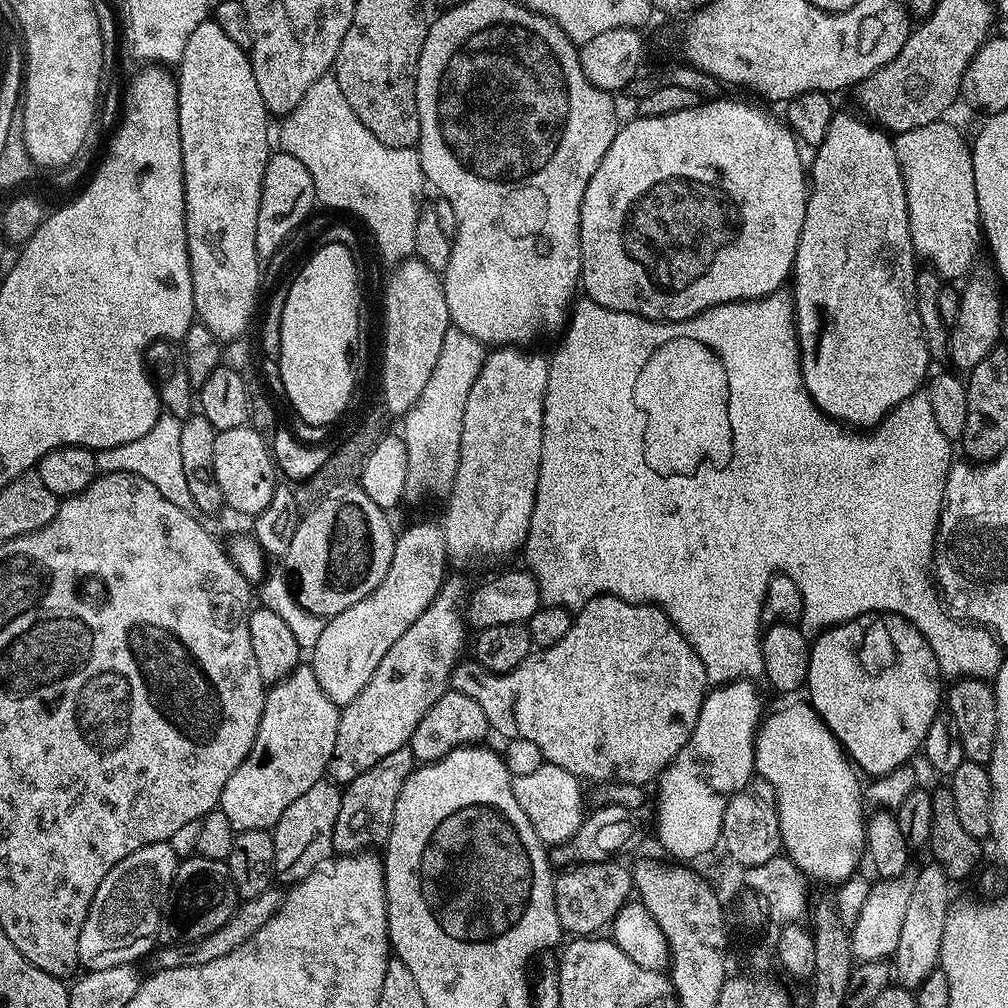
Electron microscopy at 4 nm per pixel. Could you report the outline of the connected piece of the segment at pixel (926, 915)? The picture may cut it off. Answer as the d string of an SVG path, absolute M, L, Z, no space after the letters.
M928 862L914 876L910 902L906 905L906 916L902 919L902 930L894 955L894 976L903 988L917 989L930 973L937 971L944 923L950 911L948 884L950 885L950 877L935 862Z

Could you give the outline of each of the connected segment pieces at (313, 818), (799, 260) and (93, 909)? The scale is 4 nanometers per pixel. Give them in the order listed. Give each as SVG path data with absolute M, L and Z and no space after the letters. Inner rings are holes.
M322 778L317 784L310 786L310 790L302 794L302 798L286 806L282 818L278 818L276 827L271 829L274 842L272 866L277 877L289 876L289 881L295 882L329 859L333 851L332 835L334 822L338 818L340 793L341 789L335 783Z
M833 115L826 138L815 149L816 157L812 160L812 174L810 170L810 191L807 193L804 205L804 225L800 231L798 246L796 247L796 258L792 262L790 273L790 285L792 284L790 299L794 305L794 323L800 350L800 374L804 377L804 388L807 389L808 395L811 396L812 403L825 416L837 422L843 422L848 426L856 426L852 424L860 424L866 420L870 426L879 425L893 408L898 407L906 398L910 398L925 383L926 377L930 372L930 369L928 369L929 345L925 341L924 333L919 323L914 319L914 308L910 303L909 293L908 296L904 293L904 284L900 281L899 274L896 273L896 264L898 267L904 268L911 260L914 260L913 241L909 235L908 237L903 236L904 228L909 221L908 214L902 214L898 202L894 202L894 190L890 190L892 196L888 196L888 190L886 188L882 190L882 186L874 186L874 190L862 190L866 186L866 180L858 180L858 178L852 178L850 174L846 174L848 168L856 168L856 162L850 162L852 160L850 156L842 158L842 152L844 154L854 154L854 160L858 158L858 154L854 150L854 144L856 144L858 138L864 136L864 134L860 134L862 132L860 126L866 126L868 123L867 119L861 118L859 115ZM844 184L850 184L848 186L850 194L846 194L846 196L850 196L850 200L844 200Z
M159 840L126 854L126 858L119 860L104 875L94 898L90 902L88 913L82 922L82 930L78 934L76 959L81 965L85 964L83 966L85 969L97 972L119 964L131 965L139 956L153 951L152 940L156 936L156 927L164 907L164 896L168 893L168 887L172 885L177 863L178 857L175 850L172 849L171 843Z

